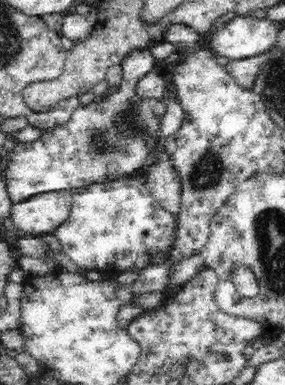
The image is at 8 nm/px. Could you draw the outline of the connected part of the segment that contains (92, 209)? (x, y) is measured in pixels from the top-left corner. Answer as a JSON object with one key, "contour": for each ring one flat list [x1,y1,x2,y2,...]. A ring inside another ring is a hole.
{"contour":[[116,181,94,184,71,190,73,207,61,227,53,232,62,244,64,260,71,260,78,267,101,272,103,275,138,273,154,263,154,257,166,255,176,241,177,215,163,209,151,196,140,181]]}

